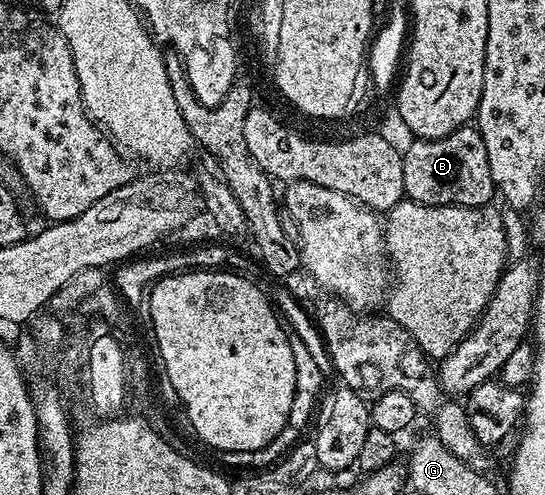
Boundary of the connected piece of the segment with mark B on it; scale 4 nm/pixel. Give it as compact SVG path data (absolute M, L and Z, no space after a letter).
M466 126L447 134L438 140L412 141L409 149L404 149L401 161L403 162L403 186L405 196L416 204L427 206L463 206L464 208L483 208L494 199L495 189L491 178L491 166L487 166L487 146L483 146L483 138L478 134L476 127Z

